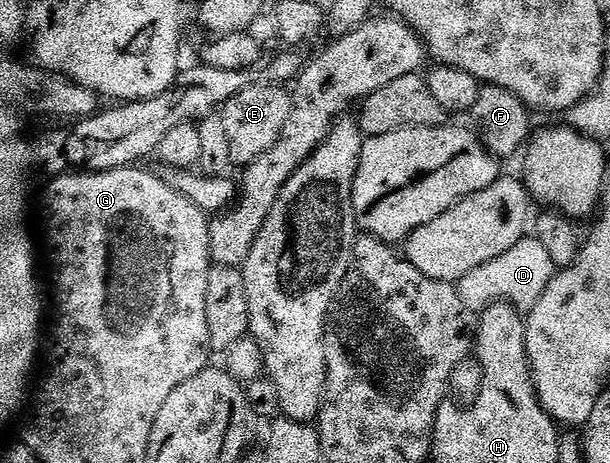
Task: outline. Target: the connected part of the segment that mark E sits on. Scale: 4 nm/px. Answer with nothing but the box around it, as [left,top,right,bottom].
[222,84,292,167]

